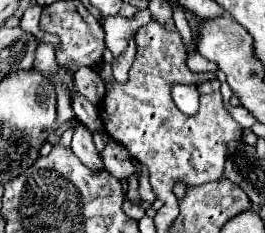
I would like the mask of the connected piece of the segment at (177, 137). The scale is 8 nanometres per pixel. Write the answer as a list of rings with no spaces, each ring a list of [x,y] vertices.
[[[151,21],[139,29],[135,41],[137,57],[129,71],[129,81],[125,85],[115,83],[113,89],[105,93],[99,113],[105,131],[115,141],[123,143],[131,157],[147,167],[155,197],[165,205],[171,205],[175,183],[197,187],[223,177],[227,145],[229,141],[243,137],[243,127],[223,107],[219,93],[201,95],[201,105],[195,117],[187,117],[175,107],[169,93],[171,83],[195,85],[199,81],[215,79],[213,73],[201,75],[187,69],[185,45],[177,31],[169,33],[159,23]]]

